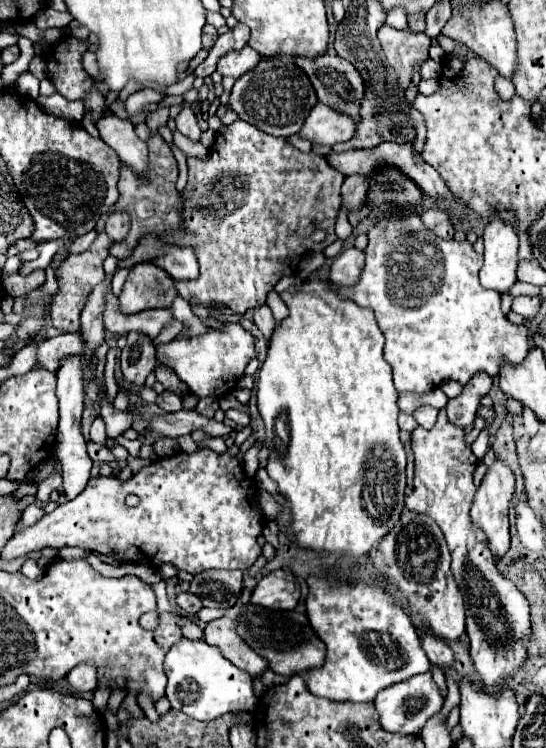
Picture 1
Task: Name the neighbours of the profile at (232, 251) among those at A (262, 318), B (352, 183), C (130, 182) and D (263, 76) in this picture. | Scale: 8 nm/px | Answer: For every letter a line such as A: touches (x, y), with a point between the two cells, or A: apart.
A: touches (257, 307)
B: touches (340, 190)
C: touches (181, 217)
D: touches (261, 130)

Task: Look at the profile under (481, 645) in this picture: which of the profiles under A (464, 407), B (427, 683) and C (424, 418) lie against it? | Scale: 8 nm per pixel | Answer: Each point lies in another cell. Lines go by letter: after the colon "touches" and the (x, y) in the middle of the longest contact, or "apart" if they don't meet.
A: touches (451, 421)
B: apart
C: touches (433, 424)

